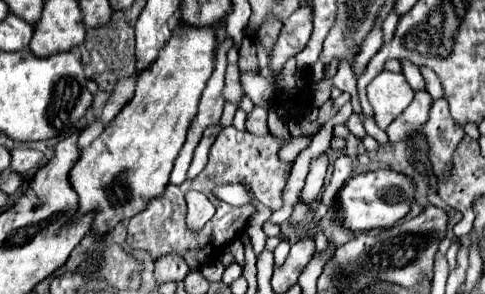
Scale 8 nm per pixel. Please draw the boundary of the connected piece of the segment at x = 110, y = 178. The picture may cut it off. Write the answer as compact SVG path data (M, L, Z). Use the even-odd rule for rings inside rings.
M178 24L172 30L172 36L166 42L166 46L160 50L158 58L146 70L142 70L138 74L134 98L118 112L118 116L104 128L104 132L88 148L82 150L80 160L70 170L70 182L80 196L78 216L86 214L90 210L96 212L92 232L98 232L100 236L104 236L118 222L126 222L132 216L136 216L138 212L142 212L148 206L148 202L152 198L160 196L164 192L164 188L168 186L168 178L170 178L174 160L186 142L186 132L198 114L200 96L206 88L208 78L214 72L216 42L218 42L218 38L216 38L214 28Z

